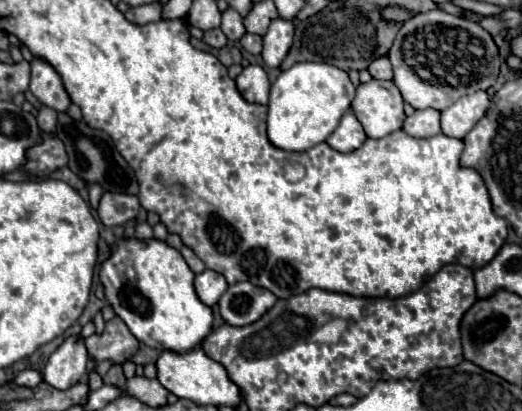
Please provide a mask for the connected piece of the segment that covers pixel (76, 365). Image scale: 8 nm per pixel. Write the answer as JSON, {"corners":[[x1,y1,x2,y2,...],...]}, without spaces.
{"corners":[[67,337,65,343,59,345,57,351,49,357,43,371,43,381,59,391,65,391,83,379,87,361,89,355,83,337]]}

